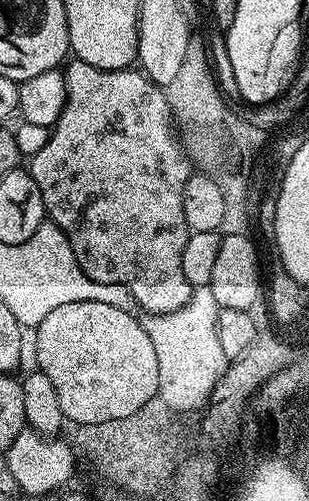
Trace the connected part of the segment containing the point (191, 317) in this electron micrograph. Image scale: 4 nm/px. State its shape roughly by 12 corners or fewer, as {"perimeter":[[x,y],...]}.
{"perimeter":[[209,285],[140,323],[160,387],[144,405],[178,421],[189,391],[200,408],[227,370]]}

